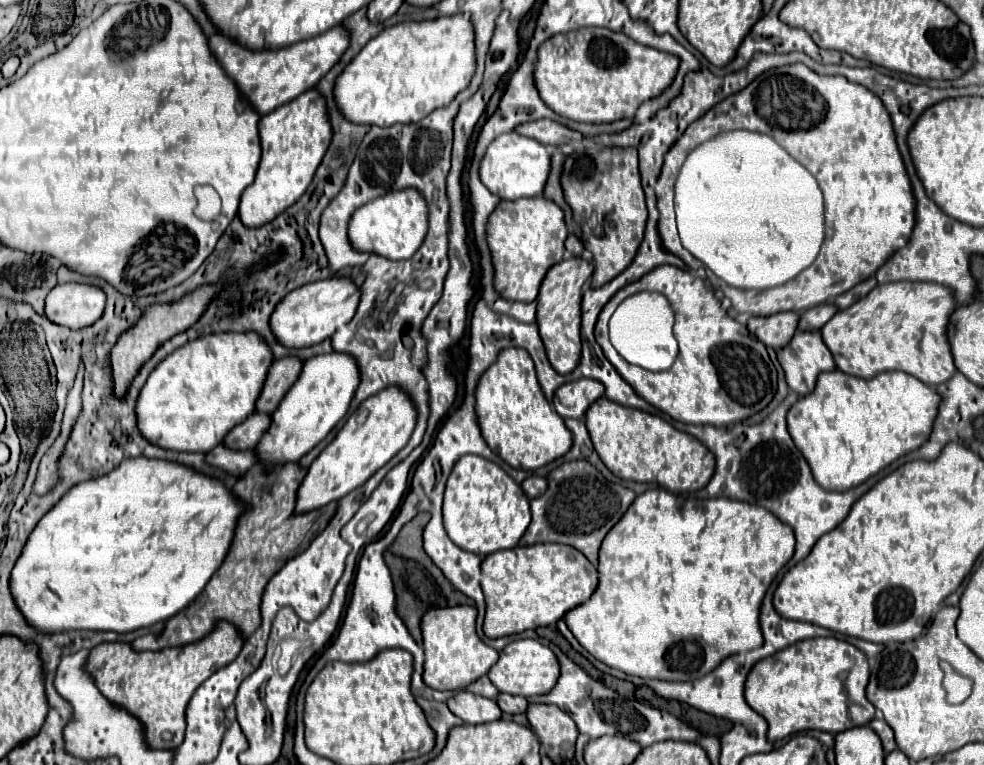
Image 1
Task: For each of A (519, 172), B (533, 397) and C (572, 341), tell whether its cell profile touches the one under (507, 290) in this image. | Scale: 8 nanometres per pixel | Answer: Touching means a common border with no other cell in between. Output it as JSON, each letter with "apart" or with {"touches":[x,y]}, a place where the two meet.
{"A":{"touches":[521,198]},"B":"apart","C":{"touches":[545,274]}}

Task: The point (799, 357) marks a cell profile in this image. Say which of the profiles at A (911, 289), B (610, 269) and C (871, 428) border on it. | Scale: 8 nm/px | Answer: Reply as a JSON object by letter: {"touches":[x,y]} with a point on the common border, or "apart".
{"A":{"touches":[828,349]},"B":"apart","C":{"touches":[815,382]}}

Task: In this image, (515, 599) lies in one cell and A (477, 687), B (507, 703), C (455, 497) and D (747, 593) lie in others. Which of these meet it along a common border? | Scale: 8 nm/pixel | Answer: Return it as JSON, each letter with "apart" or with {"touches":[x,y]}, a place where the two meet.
{"A":"apart","B":"apart","C":{"touches":[499,550]},"D":{"touches":[589,596]}}

